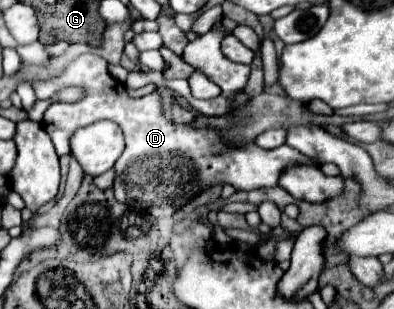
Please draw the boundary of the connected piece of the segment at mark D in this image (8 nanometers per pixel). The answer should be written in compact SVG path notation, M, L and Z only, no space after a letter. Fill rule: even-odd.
M82 54L78 56L64 72L62 76L48 80L48 82L34 82L34 90L38 100L50 98L54 92L58 92L64 86L82 86L86 90L86 96L76 102L76 104L52 104L46 112L44 112L44 120L42 126L44 130L50 134L58 156L66 156L70 154L70 138L78 128L84 128L88 124L94 124L98 120L112 120L116 122L124 136L126 136L126 150L122 152L122 156L118 158L114 170L116 170L116 182L114 182L114 194L120 202L126 202L130 206L142 208L148 214L152 214L154 218L158 216L172 216L182 204L186 204L194 194L206 190L208 186L222 182L222 184L232 184L236 190L254 190L254 188L268 188L268 186L278 186L278 180L282 176L282 172L290 166L298 166L298 164L314 164L318 166L318 162L314 162L312 158L300 154L298 150L290 148L288 144L282 144L278 148L272 150L262 150L260 146L254 146L254 142L244 144L240 148L228 148L226 144L220 140L220 136L214 130L208 128L190 128L186 124L174 124L168 118L164 118L162 114L162 104L160 104L160 96L158 92L152 92L144 98L130 98L126 94L126 88L122 82L118 82L116 78L112 78L108 74L108 62L96 54Z

